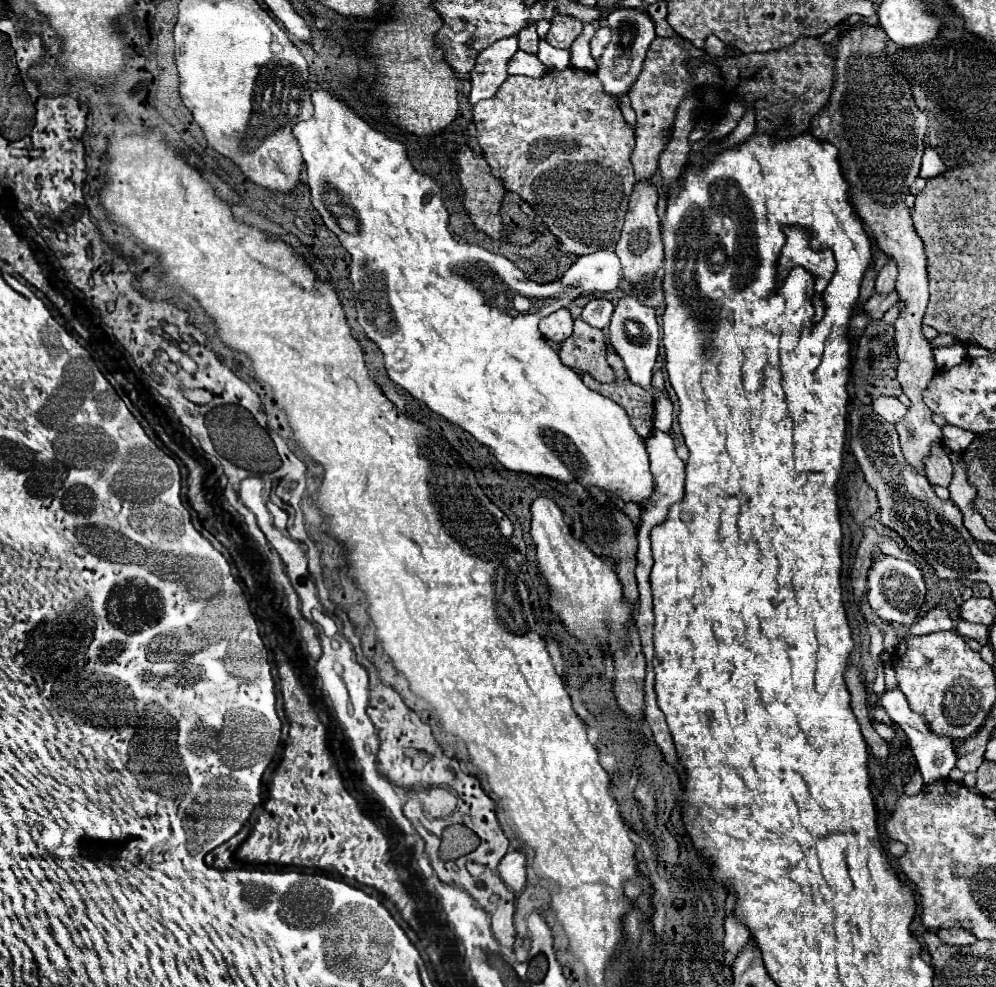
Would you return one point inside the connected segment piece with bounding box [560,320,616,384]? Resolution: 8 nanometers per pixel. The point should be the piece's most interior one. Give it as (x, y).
(585, 351)

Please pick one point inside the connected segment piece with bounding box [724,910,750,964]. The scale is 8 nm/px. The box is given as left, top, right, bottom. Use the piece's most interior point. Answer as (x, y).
(737, 934)

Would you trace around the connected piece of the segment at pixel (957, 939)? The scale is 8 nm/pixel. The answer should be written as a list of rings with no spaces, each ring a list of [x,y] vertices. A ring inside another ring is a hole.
[[[952,926],[952,928],[944,928],[938,930],[940,940],[946,940],[946,944],[956,944],[956,946],[968,946],[972,942],[976,942],[974,932],[964,930],[962,926]]]

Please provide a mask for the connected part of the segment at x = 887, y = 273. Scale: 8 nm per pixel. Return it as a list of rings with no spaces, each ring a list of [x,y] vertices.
[[[888,256],[888,262],[886,262],[884,268],[878,272],[878,278],[876,278],[876,292],[888,294],[888,292],[894,288],[894,284],[896,284],[896,276],[898,276],[896,262],[892,260],[892,256]]]

